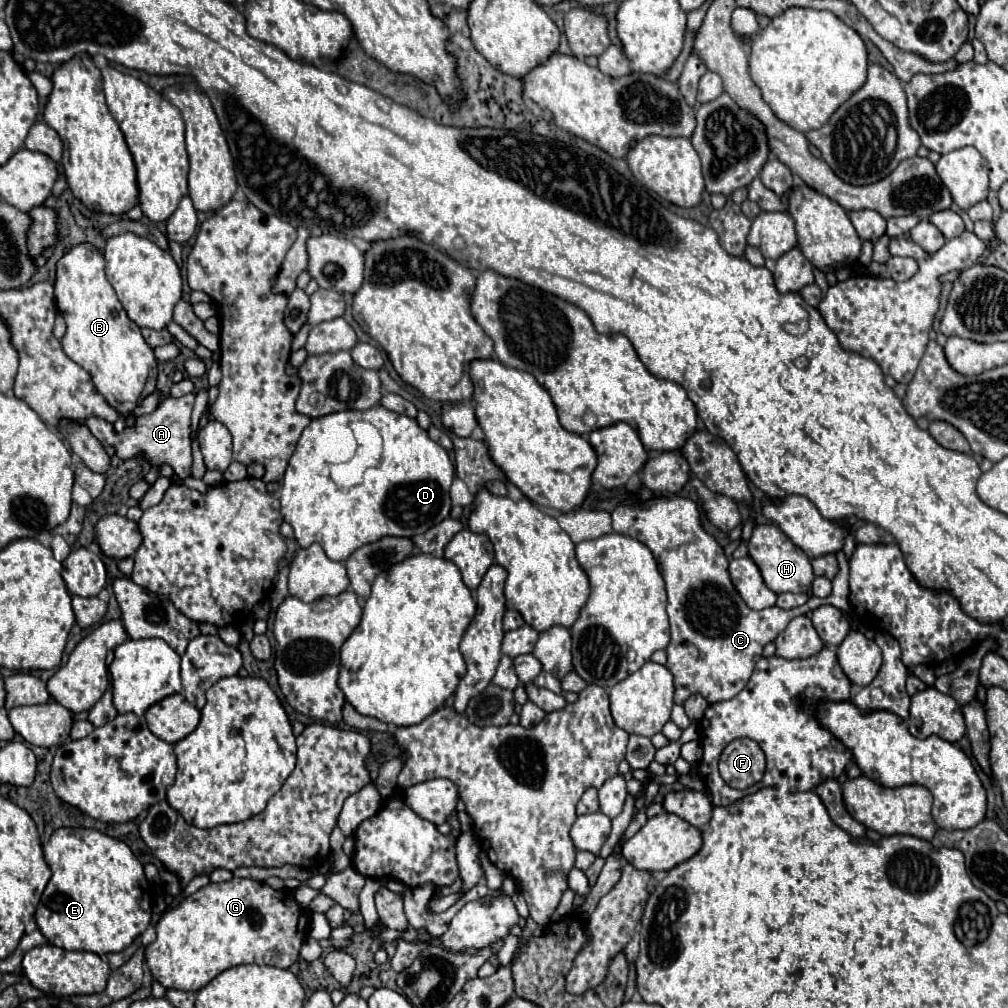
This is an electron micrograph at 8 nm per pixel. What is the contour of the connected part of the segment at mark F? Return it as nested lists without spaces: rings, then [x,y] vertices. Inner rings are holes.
[[[736,739],[722,751],[722,779],[732,787],[748,789],[764,777],[764,769],[764,753],[752,739]]]

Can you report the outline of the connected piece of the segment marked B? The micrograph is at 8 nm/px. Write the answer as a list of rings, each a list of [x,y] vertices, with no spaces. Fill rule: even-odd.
[[[92,243],[72,245],[58,259],[54,297],[58,313],[68,327],[62,337],[64,353],[90,373],[98,393],[102,393],[116,411],[122,415],[130,413],[156,389],[158,363],[152,347],[144,341],[140,327],[128,319],[116,291],[108,285],[104,257]]]

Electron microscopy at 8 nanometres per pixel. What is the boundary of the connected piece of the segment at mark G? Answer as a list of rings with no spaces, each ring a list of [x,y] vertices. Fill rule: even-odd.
[[[230,879],[222,883],[208,883],[196,893],[188,895],[178,907],[170,909],[156,923],[156,939],[146,947],[146,965],[150,967],[152,977],[166,989],[180,991],[200,991],[222,971],[242,965],[272,965],[288,969],[298,961],[300,947],[306,937],[310,915],[302,909],[290,891],[276,891],[266,883],[254,879]]]

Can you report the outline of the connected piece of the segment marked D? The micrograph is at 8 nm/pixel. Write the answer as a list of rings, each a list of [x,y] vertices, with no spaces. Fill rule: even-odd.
[[[382,405],[365,411],[347,409],[312,419],[302,431],[282,479],[280,513],[292,525],[302,549],[320,543],[332,561],[344,563],[358,547],[380,537],[414,537],[444,521],[452,507],[448,495],[452,479],[454,465],[448,453],[420,429],[416,419],[388,411]],[[358,421],[372,423],[380,429],[380,463],[362,473],[360,485],[344,489],[332,481],[330,465],[346,463],[354,457],[358,441],[352,423]]]

